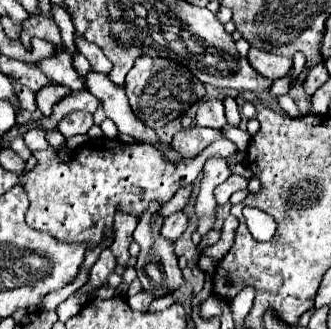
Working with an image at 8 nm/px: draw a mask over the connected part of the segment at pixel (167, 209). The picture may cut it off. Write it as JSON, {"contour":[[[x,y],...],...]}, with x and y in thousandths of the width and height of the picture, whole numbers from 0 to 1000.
{"contour":[[[556,568],[556,574],[544,574],[544,581],[538,581],[538,587],[508,611],[508,617],[489,623],[480,650],[508,660],[508,653],[520,653],[520,647],[532,647],[532,641],[550,641],[556,623],[568,617],[574,574],[580,574],[580,568]]]}

